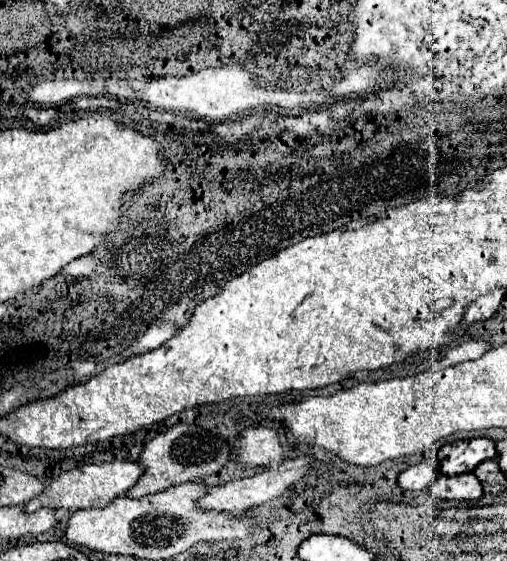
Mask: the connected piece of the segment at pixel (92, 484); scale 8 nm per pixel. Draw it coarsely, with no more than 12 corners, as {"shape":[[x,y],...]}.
{"shape":[[103,462],[61,472],[43,494],[39,508],[103,508],[125,494],[143,468]]}

